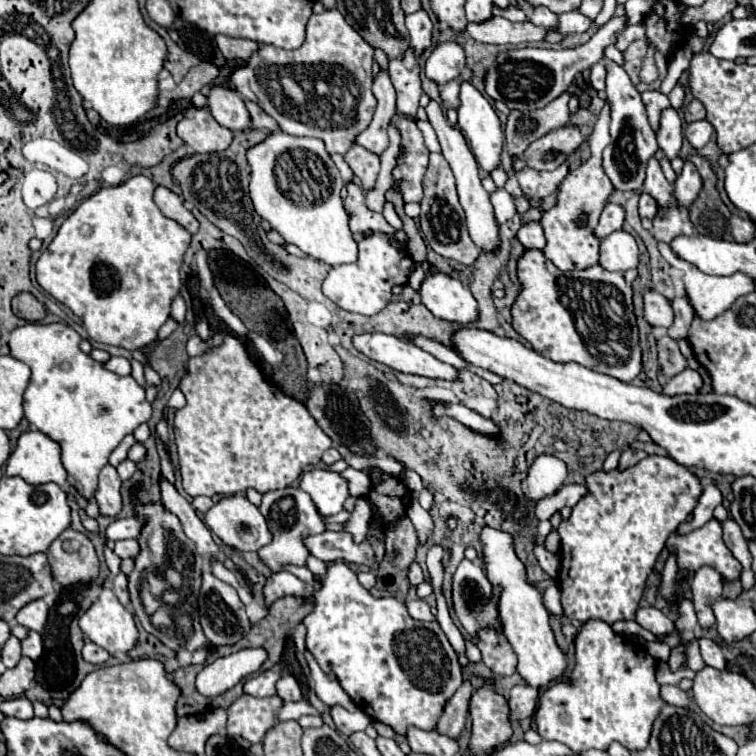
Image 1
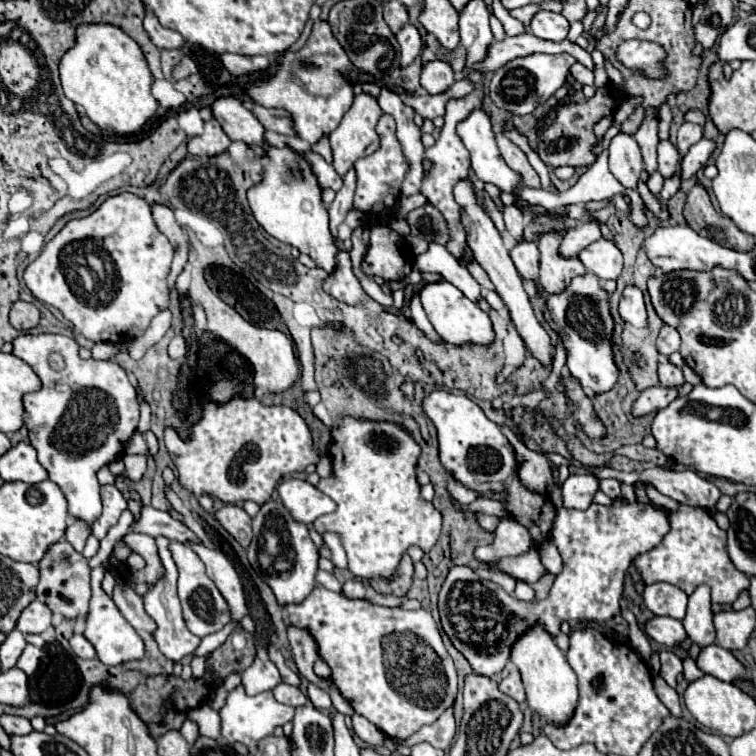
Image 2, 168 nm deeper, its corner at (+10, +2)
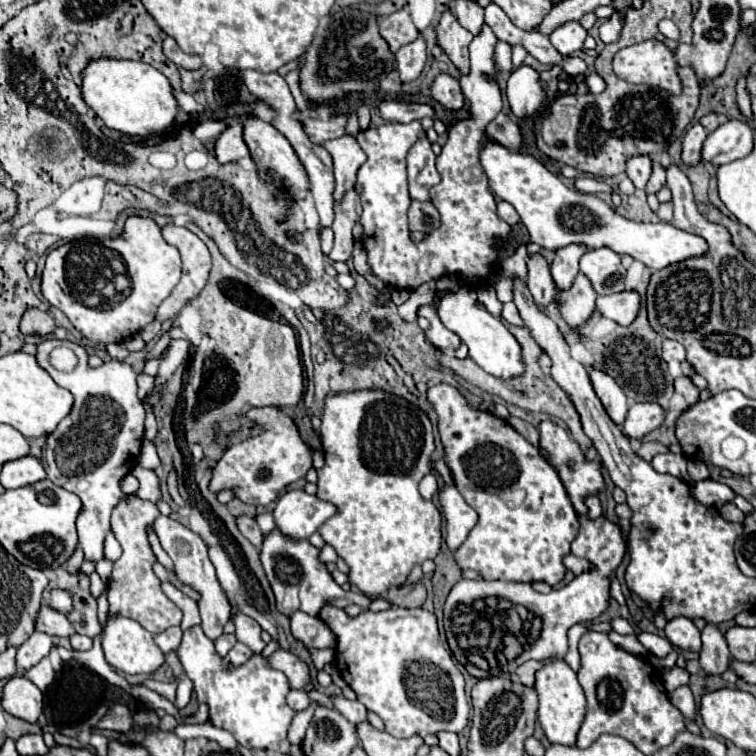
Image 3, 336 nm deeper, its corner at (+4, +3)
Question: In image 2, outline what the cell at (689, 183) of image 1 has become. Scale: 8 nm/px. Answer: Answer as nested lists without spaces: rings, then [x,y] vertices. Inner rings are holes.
[[[701,138],[697,144],[693,144],[689,148],[689,152],[685,154],[685,158],[681,160],[681,174],[683,174],[683,180],[695,176],[701,168],[705,168],[709,156],[713,154],[715,150],[715,140],[711,138]]]

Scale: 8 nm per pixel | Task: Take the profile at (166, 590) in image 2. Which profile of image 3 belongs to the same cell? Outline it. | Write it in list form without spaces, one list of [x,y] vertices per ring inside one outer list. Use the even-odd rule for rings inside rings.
[[[199,625],[183,633],[177,655],[187,677],[193,681],[197,699],[209,705],[209,721],[215,727],[227,729],[237,739],[237,743],[247,749],[279,747],[279,741],[285,739],[287,727],[295,715],[295,711],[291,711],[291,707],[287,707],[285,703],[289,683],[281,671],[269,669],[265,665],[265,659],[259,655],[253,655],[237,671],[225,671],[221,665],[221,657],[215,655],[213,641],[205,637]]]

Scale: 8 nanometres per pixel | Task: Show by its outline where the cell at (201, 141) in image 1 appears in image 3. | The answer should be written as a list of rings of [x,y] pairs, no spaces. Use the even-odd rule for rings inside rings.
[[[233,121],[217,137],[217,141],[215,141],[215,155],[217,155],[219,163],[231,163],[231,161],[237,161],[237,159],[249,155],[249,149],[247,149],[247,145],[243,141],[241,129],[243,129],[241,123]]]

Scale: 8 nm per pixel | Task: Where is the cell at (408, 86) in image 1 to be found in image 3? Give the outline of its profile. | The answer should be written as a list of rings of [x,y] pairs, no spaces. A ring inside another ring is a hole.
[[[425,135],[407,153],[407,173],[409,173],[409,195],[415,201],[427,201],[429,189],[441,181],[435,169],[435,153]]]

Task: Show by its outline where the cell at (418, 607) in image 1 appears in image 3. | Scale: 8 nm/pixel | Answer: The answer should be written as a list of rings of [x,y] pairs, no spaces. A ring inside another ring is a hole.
[[[275,527],[265,539],[261,549],[261,563],[267,573],[267,579],[273,587],[273,593],[277,597],[277,609],[283,615],[291,615],[295,611],[305,611],[309,615],[317,615],[317,611],[331,603],[335,607],[347,607],[351,603],[357,603],[359,607],[367,609],[373,599],[363,593],[345,593],[331,577],[327,565],[319,559],[321,549],[313,547],[307,539],[283,539],[279,535],[279,527]]]

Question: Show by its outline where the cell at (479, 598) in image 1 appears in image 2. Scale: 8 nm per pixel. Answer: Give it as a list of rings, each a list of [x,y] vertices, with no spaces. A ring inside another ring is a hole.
[[[615,498],[613,506],[591,504],[587,510],[561,508],[561,510],[557,510],[557,520],[553,526],[551,542],[555,542],[559,554],[563,556],[565,568],[555,578],[553,588],[545,600],[539,600],[539,602],[516,600],[514,596],[493,582],[483,584],[485,588],[489,588],[497,596],[497,600],[501,602],[501,608],[505,608],[505,612],[509,612],[509,628],[505,630],[505,636],[497,644],[495,652],[481,652],[479,654],[475,650],[475,646],[461,644],[455,628],[449,622],[447,600],[449,600],[451,588],[461,580],[477,580],[477,574],[467,566],[451,568],[447,580],[443,582],[443,588],[438,595],[441,626],[443,626],[445,634],[451,638],[451,644],[467,658],[467,662],[471,664],[475,674],[483,674],[483,676],[499,674],[511,658],[511,646],[515,644],[515,640],[535,626],[543,626],[551,634],[551,638],[555,638],[561,632],[559,626],[563,620],[607,622],[609,618],[615,618],[619,614],[619,600],[623,594],[623,580],[625,580],[627,568],[631,566],[631,562],[635,560],[637,554],[655,548],[667,532],[669,532],[667,514],[657,512],[649,504],[637,504],[637,502],[625,504],[619,498]]]

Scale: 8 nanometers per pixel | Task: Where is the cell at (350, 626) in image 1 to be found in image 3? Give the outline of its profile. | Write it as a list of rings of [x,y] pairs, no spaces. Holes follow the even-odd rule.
[[[323,607],[317,615],[333,631],[337,639],[335,663],[339,675],[355,691],[357,699],[385,723],[385,731],[397,739],[405,737],[425,737],[437,731],[455,731],[459,733],[467,725],[469,703],[465,697],[465,679],[457,669],[451,649],[441,641],[435,613],[415,607],[393,607],[389,611],[363,611],[357,617],[349,617],[339,607]]]

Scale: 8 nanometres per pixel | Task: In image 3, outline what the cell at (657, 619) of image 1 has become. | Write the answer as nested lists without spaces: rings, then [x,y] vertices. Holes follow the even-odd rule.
[[[687,617],[669,619],[663,631],[665,631],[665,637],[671,641],[673,647],[679,647],[683,651],[699,651],[701,649],[699,629]]]

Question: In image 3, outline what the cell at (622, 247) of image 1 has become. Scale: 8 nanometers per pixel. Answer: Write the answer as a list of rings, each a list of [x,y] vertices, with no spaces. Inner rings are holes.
[[[599,247],[595,251],[587,251],[581,257],[581,273],[589,277],[597,295],[609,295],[623,291],[625,267],[621,265],[621,257],[609,247]]]

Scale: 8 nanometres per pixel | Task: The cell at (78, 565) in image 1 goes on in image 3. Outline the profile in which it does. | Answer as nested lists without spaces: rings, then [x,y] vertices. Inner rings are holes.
[[[65,567],[53,569],[53,575],[55,577],[49,581],[45,593],[51,591],[51,587],[63,587],[63,591],[71,591],[73,609],[67,613],[67,619],[71,621],[77,633],[97,637],[101,633],[101,625],[97,619],[97,601],[89,589],[89,575],[81,571],[69,573]]]

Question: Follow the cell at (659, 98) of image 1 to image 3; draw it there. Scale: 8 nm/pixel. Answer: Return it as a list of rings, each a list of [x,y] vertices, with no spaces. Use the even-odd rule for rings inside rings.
[[[653,161],[653,173],[651,173],[651,179],[649,179],[645,191],[647,193],[657,193],[663,185],[665,185],[665,169],[657,161]]]

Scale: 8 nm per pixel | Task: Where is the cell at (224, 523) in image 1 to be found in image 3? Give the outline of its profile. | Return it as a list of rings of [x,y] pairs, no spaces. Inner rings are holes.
[[[247,515],[237,517],[237,527],[255,547],[261,547],[261,529],[253,517],[247,517]]]

